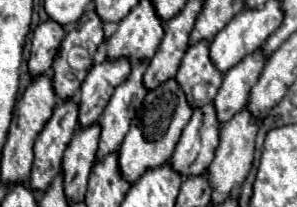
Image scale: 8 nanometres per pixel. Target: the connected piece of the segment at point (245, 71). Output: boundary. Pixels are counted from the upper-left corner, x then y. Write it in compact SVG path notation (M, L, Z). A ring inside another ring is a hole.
M258 48L224 74L224 82L214 98L218 120L222 124L248 104L250 90L258 82L266 60L268 56L262 52L262 48Z

